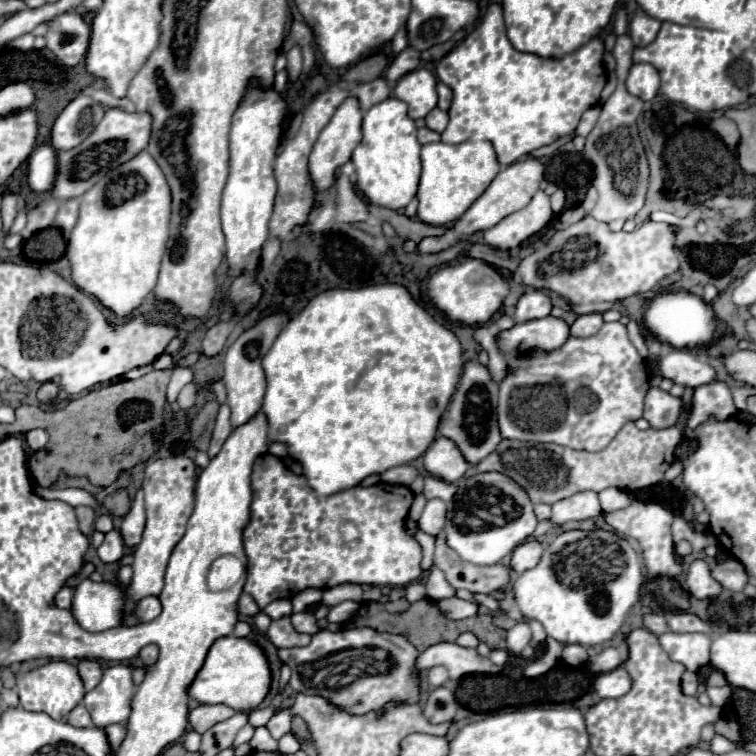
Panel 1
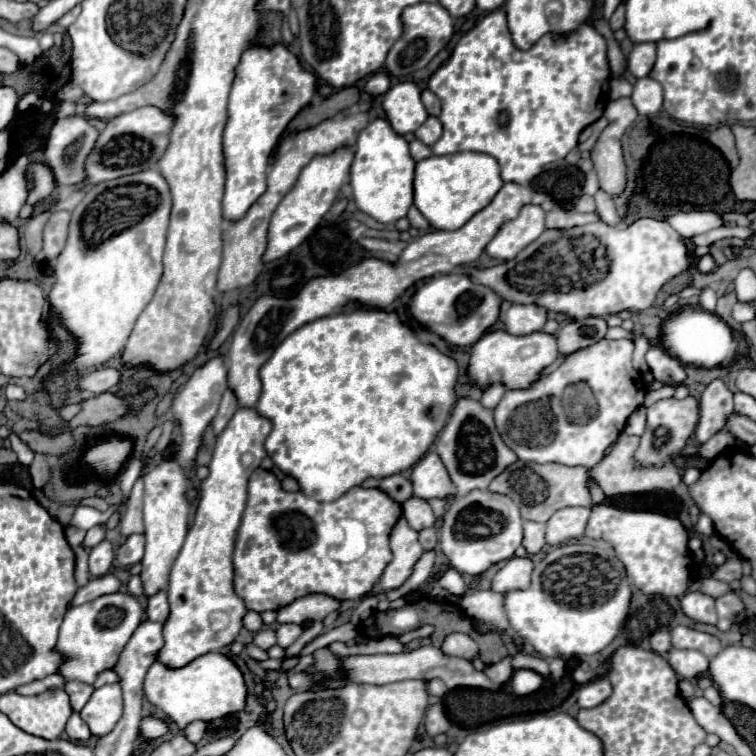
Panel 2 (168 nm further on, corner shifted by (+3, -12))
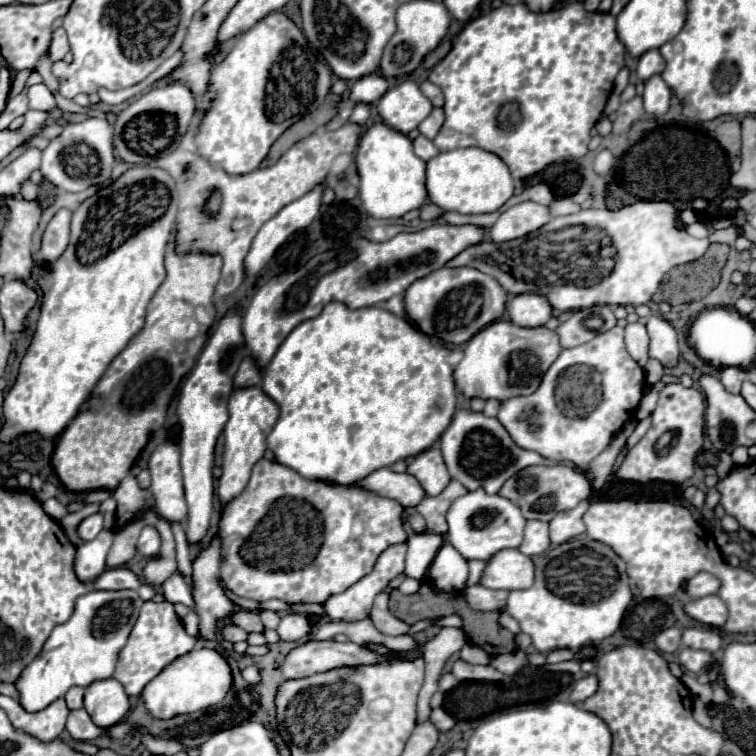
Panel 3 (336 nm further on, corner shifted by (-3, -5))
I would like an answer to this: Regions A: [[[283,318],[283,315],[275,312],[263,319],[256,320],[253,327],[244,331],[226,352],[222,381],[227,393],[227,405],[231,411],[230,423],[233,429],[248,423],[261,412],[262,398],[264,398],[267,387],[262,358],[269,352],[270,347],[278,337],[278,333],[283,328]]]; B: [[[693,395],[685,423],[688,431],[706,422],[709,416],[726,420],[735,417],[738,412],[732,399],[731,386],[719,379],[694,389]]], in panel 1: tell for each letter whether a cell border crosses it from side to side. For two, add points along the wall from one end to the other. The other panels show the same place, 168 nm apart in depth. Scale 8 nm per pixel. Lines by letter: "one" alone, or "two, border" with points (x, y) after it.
A: one
B: one

